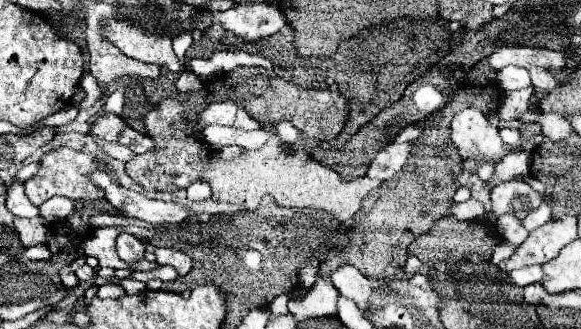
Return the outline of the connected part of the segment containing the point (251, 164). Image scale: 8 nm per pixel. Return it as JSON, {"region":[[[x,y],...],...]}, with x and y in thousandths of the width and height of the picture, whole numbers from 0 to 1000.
{"region":[[[281,301],[260,337],[253,337],[246,374],[250,410],[267,435],[267,453],[246,471],[229,471],[225,489],[219,489],[215,520],[250,581],[305,581],[322,574],[339,544],[353,544],[367,574],[370,611],[408,617],[425,641],[439,641],[453,593],[470,593],[484,629],[532,629],[563,641],[590,678],[609,660],[621,629],[625,599],[659,553],[683,538],[695,502],[701,508],[714,447],[714,429],[676,429],[649,465],[627,535],[608,550],[590,550],[578,520],[556,508],[525,459],[487,459],[487,435],[473,404],[473,380],[463,380],[466,416],[446,459],[418,453],[404,483],[380,483],[377,459],[367,459],[356,435],[318,404],[322,362],[308,301]]]}

